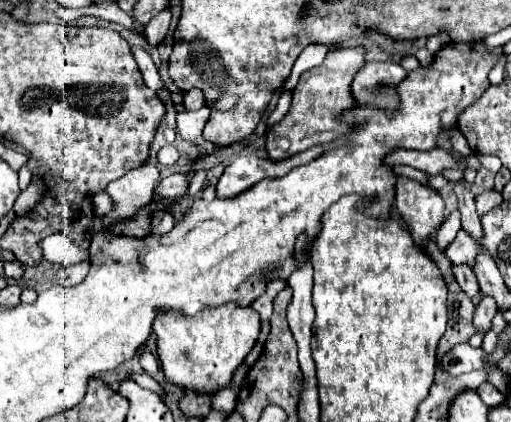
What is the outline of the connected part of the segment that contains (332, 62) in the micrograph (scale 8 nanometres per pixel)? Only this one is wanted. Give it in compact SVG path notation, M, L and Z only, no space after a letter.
M339 47L335 51L329 51L325 61L319 67L305 71L293 91L293 101L291 101L287 115L281 119L281 123L267 127L267 131L265 131L265 137L267 137L265 151L267 151L269 159L273 159L273 161L289 159L315 145L327 145L327 143L333 143L343 137L343 129L337 123L337 117L341 111L355 105L349 87L351 87L355 73L363 65L365 65L363 47L355 47L355 49Z

